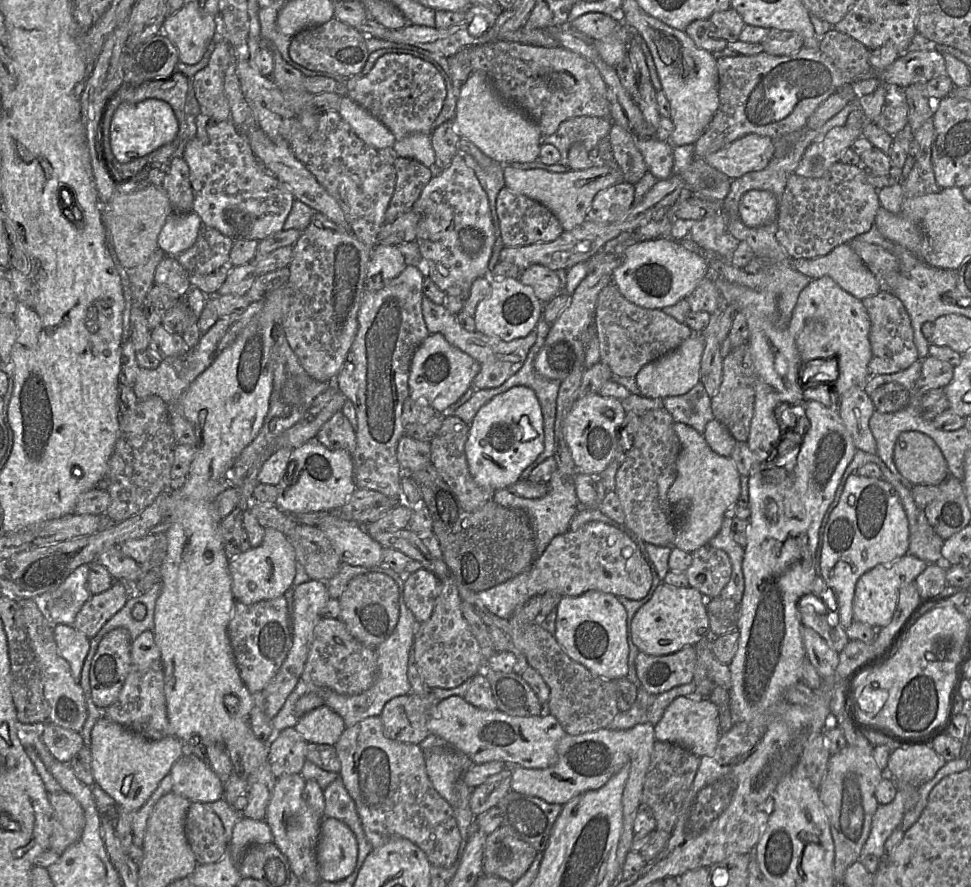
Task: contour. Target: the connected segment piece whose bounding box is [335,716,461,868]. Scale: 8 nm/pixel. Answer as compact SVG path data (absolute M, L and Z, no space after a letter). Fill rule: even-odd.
M378 716L346 727L335 749L341 762L339 776L355 802L373 849L401 837L417 845L432 866L447 868L454 864L461 843L454 810L431 783L426 771L425 752L419 744L387 738Z

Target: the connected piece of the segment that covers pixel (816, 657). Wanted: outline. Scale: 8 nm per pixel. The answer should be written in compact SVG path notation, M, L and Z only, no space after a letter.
M802 626L801 636L808 660L822 680L834 675L839 663L839 653L812 628Z

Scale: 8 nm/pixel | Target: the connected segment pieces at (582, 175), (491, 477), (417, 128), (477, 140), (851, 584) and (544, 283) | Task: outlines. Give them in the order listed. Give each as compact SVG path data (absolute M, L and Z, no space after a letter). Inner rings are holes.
M618 165L594 166L582 171L567 173L549 172L543 169L519 170L512 166L504 167L505 187L547 207L560 221L565 231L582 224L596 195L610 186L624 182L624 175Z
M524 386L512 387L482 406L469 426L468 438L465 443L465 454L471 476L479 486L494 492L508 489L515 484L521 473L537 459L544 449L545 434L542 408L534 390Z
M388 53L381 56L366 75L359 73L345 79L345 95L383 123L398 141L415 133L432 133L433 123L445 101L446 88L443 78L430 63L409 54Z
M485 72L471 73L457 96L454 125L457 134L500 164L537 161L543 143L538 125L523 112L508 107L495 94Z
M852 473L829 516L820 559L820 576L835 593L839 621L844 629L854 621L852 602L858 579L875 566L893 563L908 554L909 537L907 515L895 488L883 478Z
M532 265L524 269L518 279L532 287L537 298L544 304L562 291L556 271L542 265Z

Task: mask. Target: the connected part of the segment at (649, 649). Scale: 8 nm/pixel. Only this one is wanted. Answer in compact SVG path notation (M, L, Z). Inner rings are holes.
M661 582L651 599L634 615L631 634L637 648L653 656L668 655L687 646L695 646L711 635L707 599L695 588L679 588Z

